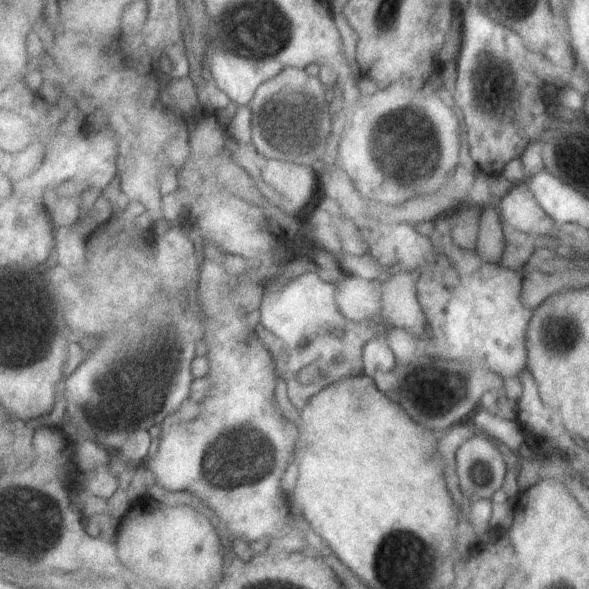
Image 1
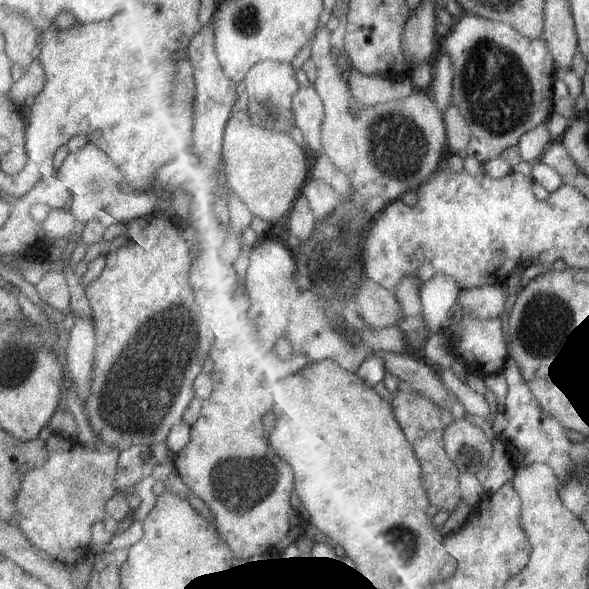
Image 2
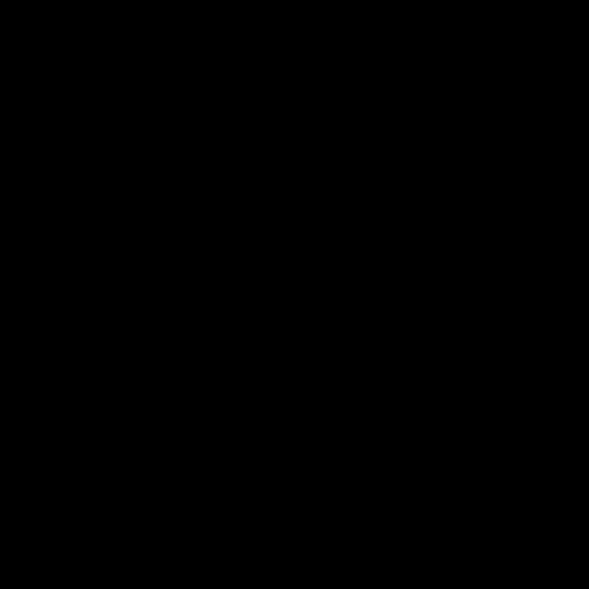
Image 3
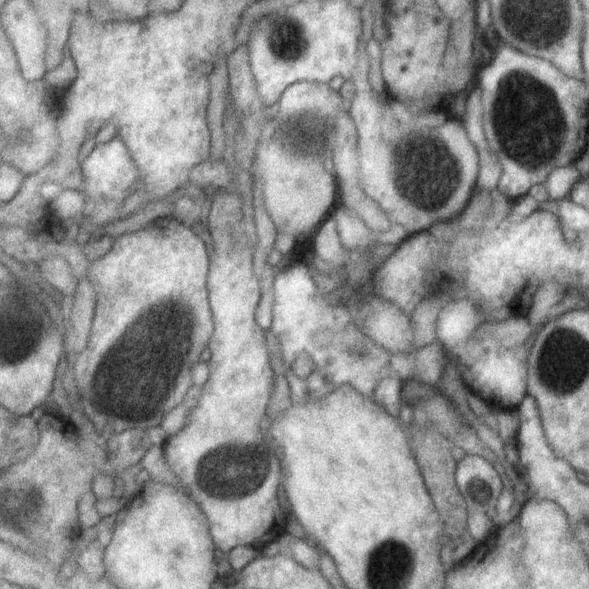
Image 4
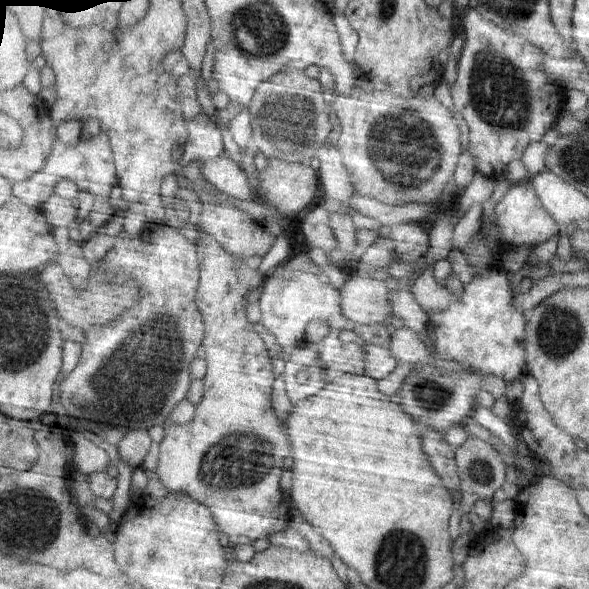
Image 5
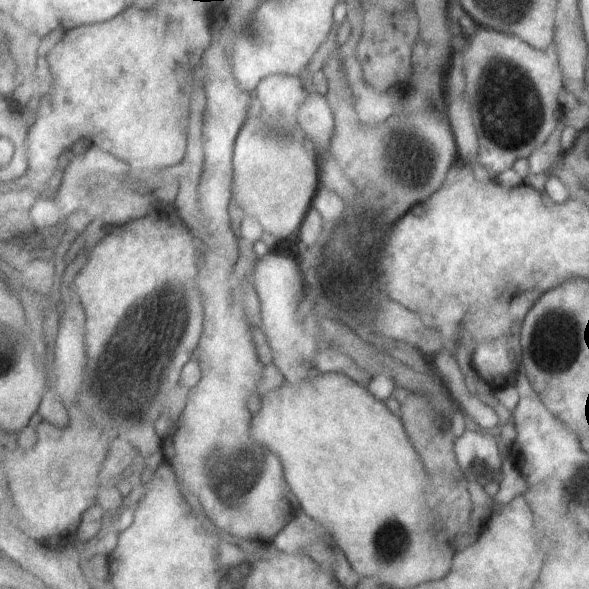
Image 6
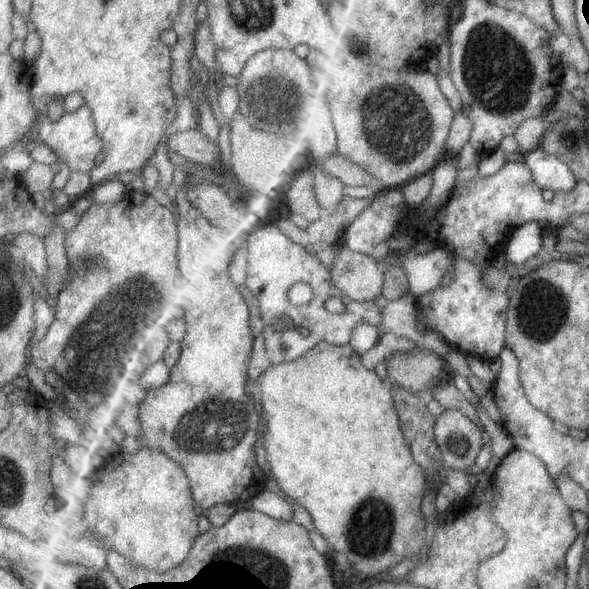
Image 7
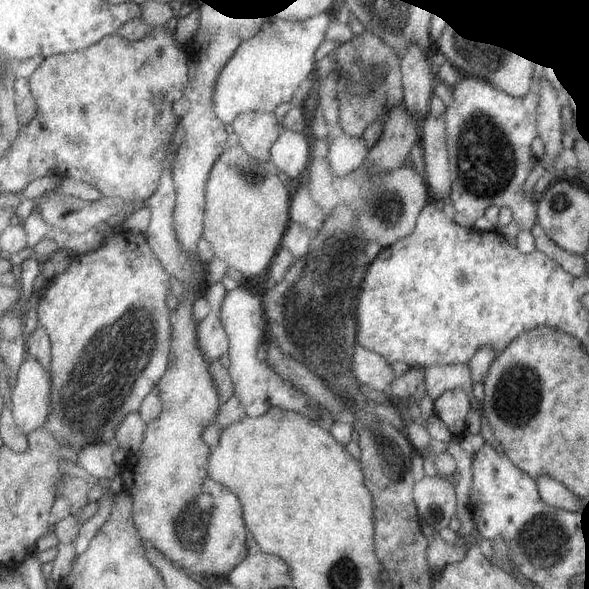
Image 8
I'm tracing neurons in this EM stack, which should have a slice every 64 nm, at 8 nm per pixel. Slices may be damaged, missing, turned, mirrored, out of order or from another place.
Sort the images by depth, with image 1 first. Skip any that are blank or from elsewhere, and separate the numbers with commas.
1, 5, 7, 4, 2, 6, 8

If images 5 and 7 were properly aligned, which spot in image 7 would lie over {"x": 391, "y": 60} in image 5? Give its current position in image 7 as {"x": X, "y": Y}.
{"x": 387, "y": 30}

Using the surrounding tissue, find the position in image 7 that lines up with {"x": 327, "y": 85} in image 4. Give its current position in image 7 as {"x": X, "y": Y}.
{"x": 291, "y": 53}

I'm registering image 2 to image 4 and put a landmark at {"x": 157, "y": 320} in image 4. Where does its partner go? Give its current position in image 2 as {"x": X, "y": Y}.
{"x": 159, "y": 334}

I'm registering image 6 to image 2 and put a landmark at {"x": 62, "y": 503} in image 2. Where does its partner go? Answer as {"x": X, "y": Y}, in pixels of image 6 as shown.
{"x": 51, "y": 490}

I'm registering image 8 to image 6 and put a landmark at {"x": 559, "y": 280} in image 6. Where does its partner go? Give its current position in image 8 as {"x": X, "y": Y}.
{"x": 526, "y": 330}

